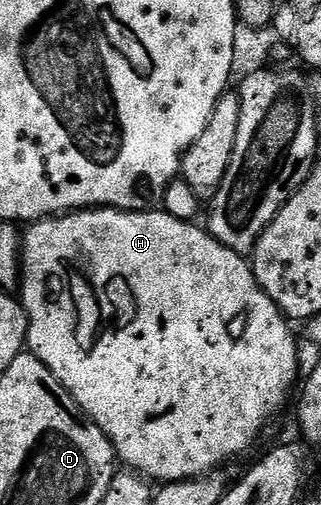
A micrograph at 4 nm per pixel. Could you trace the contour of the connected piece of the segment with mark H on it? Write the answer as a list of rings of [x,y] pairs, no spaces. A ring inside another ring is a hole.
[[[94,208],[92,210],[75,210],[67,214],[59,214],[52,218],[42,218],[41,221],[32,223],[28,227],[29,231],[24,231],[21,243],[21,277],[19,279],[19,301],[25,307],[25,314],[29,318],[29,337],[27,339],[28,349],[71,392],[71,396],[89,415],[99,428],[113,442],[113,450],[117,453],[118,459],[128,469],[152,480],[157,484],[168,484],[171,482],[192,482],[198,478],[204,478],[206,474],[211,474],[222,469],[224,462],[229,462],[232,458],[237,458],[240,454],[245,454],[257,442],[257,437],[261,434],[261,429],[268,424],[269,418],[273,418],[289,402],[289,393],[293,390],[293,385],[297,382],[297,342],[293,339],[293,330],[290,319],[281,313],[280,308],[267,296],[264,288],[257,283],[257,278],[253,274],[252,265],[242,255],[236,254],[231,248],[227,248],[218,238],[213,237],[208,229],[197,227],[193,222],[184,222],[175,216],[166,214],[164,209],[154,208],[151,210],[110,210],[108,208]],[[97,246],[113,246],[113,266],[101,266],[101,250]]]

